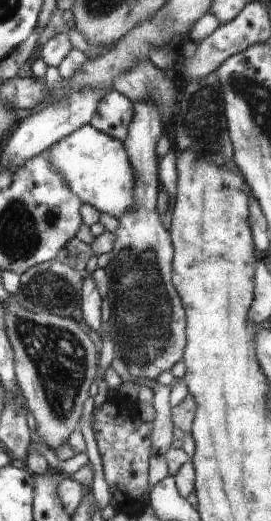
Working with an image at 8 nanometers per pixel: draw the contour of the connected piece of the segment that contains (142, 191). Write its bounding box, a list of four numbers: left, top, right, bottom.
[104,98,188,380]

